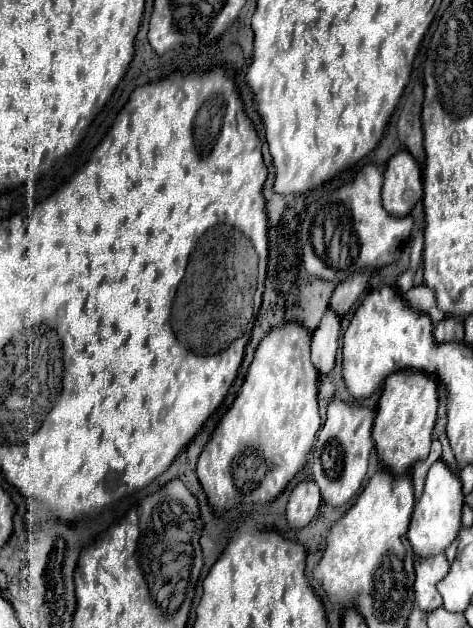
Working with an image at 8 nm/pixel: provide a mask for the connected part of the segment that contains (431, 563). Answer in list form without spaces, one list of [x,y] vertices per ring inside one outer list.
[[[435,554],[429,558],[417,558],[415,560],[415,602],[423,612],[431,612],[443,604],[439,592],[437,592],[437,582],[443,580],[449,572],[449,562],[445,554]]]

